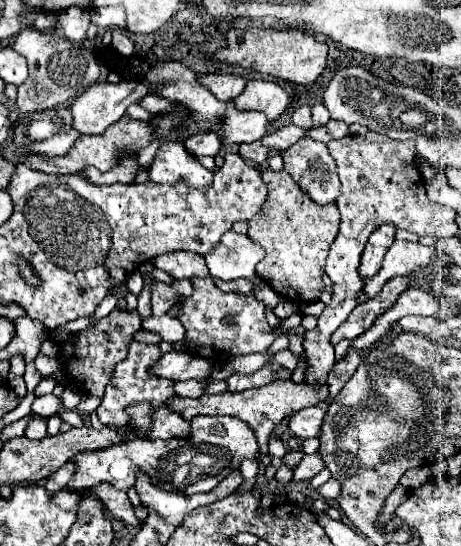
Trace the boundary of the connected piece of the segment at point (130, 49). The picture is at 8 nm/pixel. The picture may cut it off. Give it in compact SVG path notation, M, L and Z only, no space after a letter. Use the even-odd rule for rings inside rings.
M112 29L112 47L120 53L130 57L134 53L134 43L126 37L124 29Z

